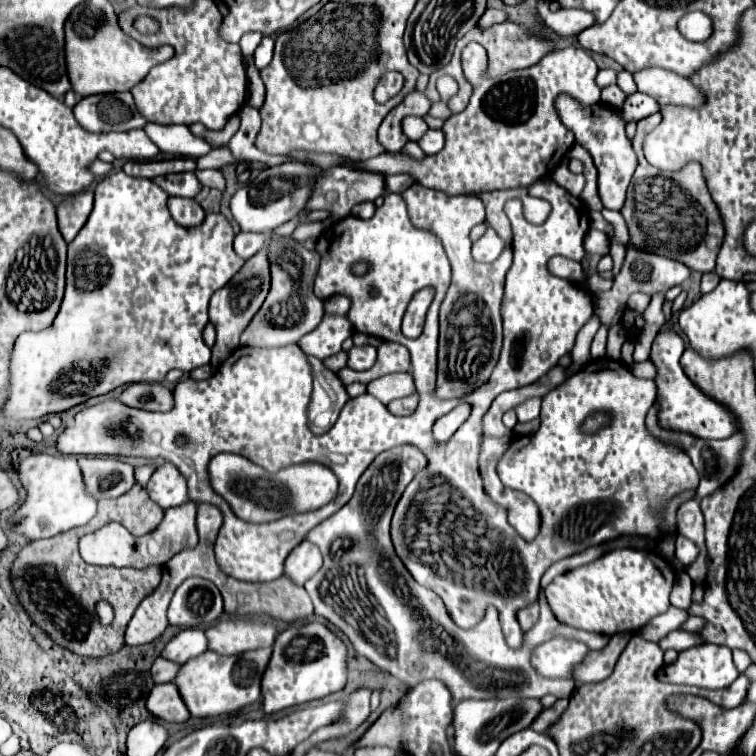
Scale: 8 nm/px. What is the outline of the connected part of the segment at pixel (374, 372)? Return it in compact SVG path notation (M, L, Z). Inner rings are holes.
M382 342L378 348L378 360L370 370L356 372L350 368L342 368L338 372L338 378L348 386L354 382L370 384L372 380L392 374L392 372L410 372L410 352L406 346L396 344L396 342Z

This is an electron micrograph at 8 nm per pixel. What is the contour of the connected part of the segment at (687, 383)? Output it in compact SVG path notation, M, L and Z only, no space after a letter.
M660 334L656 342L652 344L652 356L650 360L654 362L658 370L658 398L660 398L660 424L668 424L672 430L682 430L690 432L700 438L728 438L740 430L740 420L736 414L722 402L716 402L708 394L704 394L682 370L680 366L680 356L684 350L684 342L678 334Z

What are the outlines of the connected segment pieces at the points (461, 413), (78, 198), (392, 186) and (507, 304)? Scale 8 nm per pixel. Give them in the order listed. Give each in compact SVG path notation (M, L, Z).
M458 404L452 412L444 414L442 418L438 418L436 424L434 424L434 430L432 430L434 432L434 440L446 442L460 428L460 424L468 418L468 412L470 412L468 404Z
M90 190L80 192L76 196L68 196L58 208L58 226L66 242L72 242L80 228L86 224L90 210L92 210L92 198L94 194Z
M408 174L386 176L386 192L404 192L412 182L414 182L414 178Z
M552 180L532 184L528 194L550 202L552 212L544 224L536 226L524 218L520 200L510 200L504 208L513 231L513 262L505 277L502 302L504 346L488 384L482 384L466 396L466 402L472 406L472 416L484 416L500 392L528 386L548 374L548 370L574 348L576 334L594 314L594 300L586 288L558 278L548 270L548 260L552 256L564 256L570 260L580 260L584 256L582 240L590 228L586 204Z

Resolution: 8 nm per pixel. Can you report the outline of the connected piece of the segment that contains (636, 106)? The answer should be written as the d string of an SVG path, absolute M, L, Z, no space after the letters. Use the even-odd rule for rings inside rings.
M636 92L636 94L628 96L624 106L620 108L620 112L622 112L626 122L630 122L630 120L638 122L638 120L642 120L642 118L646 118L646 116L658 112L658 110L660 110L658 102L652 96L642 94L642 92Z

